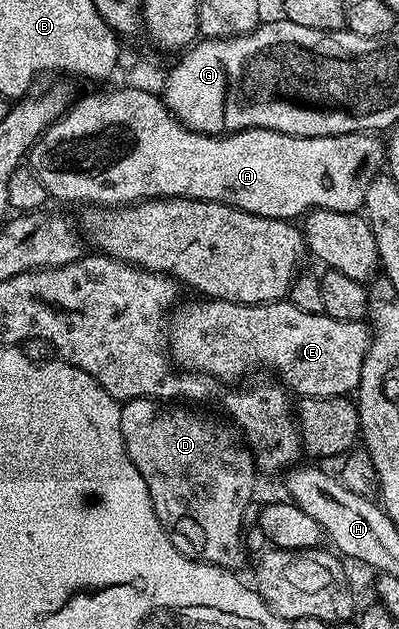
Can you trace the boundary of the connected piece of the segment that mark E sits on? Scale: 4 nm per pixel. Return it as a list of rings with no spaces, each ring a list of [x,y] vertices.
[[[202,300],[200,304],[192,306],[179,305],[173,311],[172,317],[168,322],[168,353],[175,365],[186,372],[193,372],[196,374],[204,374],[211,380],[219,378],[222,382],[230,382],[226,384],[234,384],[237,378],[242,378],[245,374],[253,372],[257,366],[263,366],[266,370],[275,370],[281,381],[284,383],[287,391],[293,392],[295,395],[302,398],[336,398],[339,396],[350,396],[357,391],[362,376],[362,369],[366,360],[366,353],[370,347],[370,340],[372,337],[372,330],[365,321],[361,322],[345,322],[344,320],[332,320],[326,313],[313,314],[306,312],[303,308],[298,308],[296,304],[289,300],[280,302],[265,302],[264,304],[256,304],[255,306],[242,306],[239,302],[220,302],[217,300]]]

